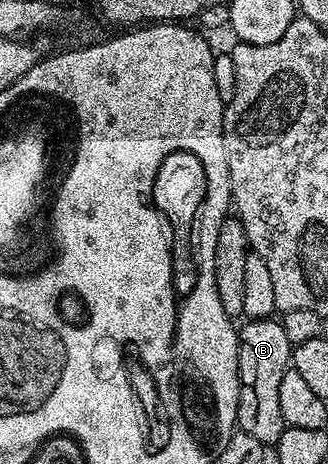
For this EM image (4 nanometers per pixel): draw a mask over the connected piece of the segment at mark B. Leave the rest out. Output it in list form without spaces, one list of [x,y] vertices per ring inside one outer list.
[[[251,319],[244,329],[238,330],[239,335],[239,402],[237,403],[237,425],[242,432],[253,435],[265,447],[273,447],[281,439],[284,431],[281,419],[280,388],[281,375],[291,364],[292,345],[285,336],[282,324],[275,319]]]

